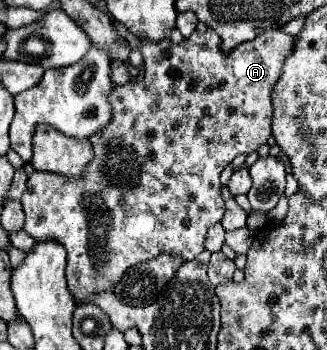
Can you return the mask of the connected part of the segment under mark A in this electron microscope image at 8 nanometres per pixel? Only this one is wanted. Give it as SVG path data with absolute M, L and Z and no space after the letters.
M272 28L260 36L256 36L254 40L248 40L236 48L232 48L230 52L224 52L220 46L220 36L212 30L208 30L206 34L198 34L192 32L190 38L182 40L180 44L172 44L170 40L162 40L162 42L148 42L142 40L140 42L140 52L144 56L146 62L146 74L142 82L132 82L126 86L116 86L110 94L110 102L112 102L112 122L104 128L102 134L96 134L90 138L92 148L94 148L94 160L90 162L88 170L84 176L80 178L68 178L68 176L58 176L58 174L50 174L50 172L34 172L28 182L26 182L26 190L20 198L20 204L24 208L24 230L36 240L36 242L46 242L46 240L56 240L60 242L66 252L68 252L68 266L66 266L66 278L68 278L68 288L70 294L74 296L74 300L78 304L88 302L90 296L98 294L98 292L106 292L106 290L114 290L114 286L120 282L122 274L138 264L138 262L146 262L156 258L158 254L172 254L172 256L180 256L182 260L194 260L202 250L204 250L204 238L206 238L206 230L220 222L224 216L224 198L220 194L220 172L226 168L226 164L230 164L238 154L250 154L256 152L262 144L266 144L268 136L270 136L270 120L272 120L272 88L276 84L276 80L280 78L280 70L284 64L284 58L292 54L292 46L294 46L294 38L278 28Z

